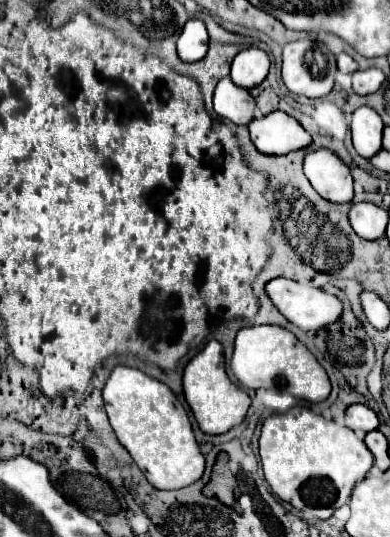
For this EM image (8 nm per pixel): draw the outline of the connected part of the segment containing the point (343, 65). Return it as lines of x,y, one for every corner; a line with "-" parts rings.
340,53
336,55
336,61
338,61
338,69
342,73
354,73
358,69
358,63
348,55
348,53

